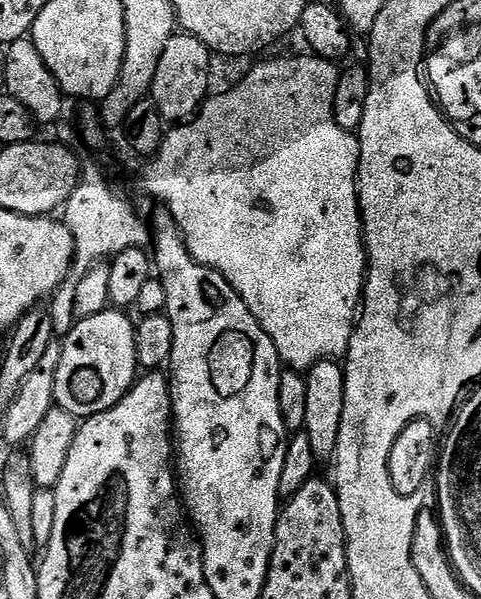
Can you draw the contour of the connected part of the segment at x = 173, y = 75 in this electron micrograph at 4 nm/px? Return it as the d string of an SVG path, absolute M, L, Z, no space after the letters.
M176 32L165 43L165 52L161 54L161 63L157 63L157 75L153 78L153 87L149 97L157 103L164 122L183 123L199 112L209 94L209 61L211 50L190 33Z

